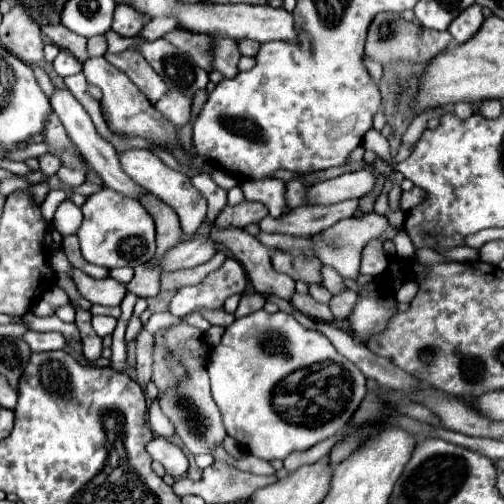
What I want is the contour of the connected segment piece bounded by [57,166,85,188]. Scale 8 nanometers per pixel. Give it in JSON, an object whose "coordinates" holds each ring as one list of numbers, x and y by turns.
{"coordinates":[[59,168,59,172,57,172,57,176,61,178,61,182,65,182,65,184,71,184,71,186,79,186,83,180,85,180,85,176,81,176,81,172,77,172,77,168]]}

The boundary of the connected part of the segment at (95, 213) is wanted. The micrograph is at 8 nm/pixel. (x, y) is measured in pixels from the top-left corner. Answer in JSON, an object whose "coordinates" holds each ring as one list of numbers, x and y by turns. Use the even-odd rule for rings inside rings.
{"coordinates":[[101,188,83,204,83,224,77,238,81,244,81,254,87,262,109,270,121,266,135,268,149,262,155,254,155,220,139,200,131,200,119,192]]}

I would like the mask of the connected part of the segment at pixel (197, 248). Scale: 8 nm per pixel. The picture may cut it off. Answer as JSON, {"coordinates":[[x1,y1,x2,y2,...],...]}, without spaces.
{"coordinates":[[197,234,189,240,179,242,175,248,171,248,159,264,167,272,181,270,181,268,195,268,199,264,209,262,215,252,217,252,215,242,209,236]]}

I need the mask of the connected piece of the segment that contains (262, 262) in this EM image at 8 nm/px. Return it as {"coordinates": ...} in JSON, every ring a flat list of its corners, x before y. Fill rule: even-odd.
{"coordinates":[[209,224,209,228,211,228,211,238,217,244,225,246,241,262,241,266,245,268,245,272,247,272,253,288,259,294,263,294,263,296,277,296,277,298,283,298,283,300,291,302,291,298,295,294,295,280,291,280,287,274,279,274,279,272,273,270,269,248,265,248,255,236,251,236,243,228,233,228,233,226,229,226,229,228,217,228,215,224]]}

